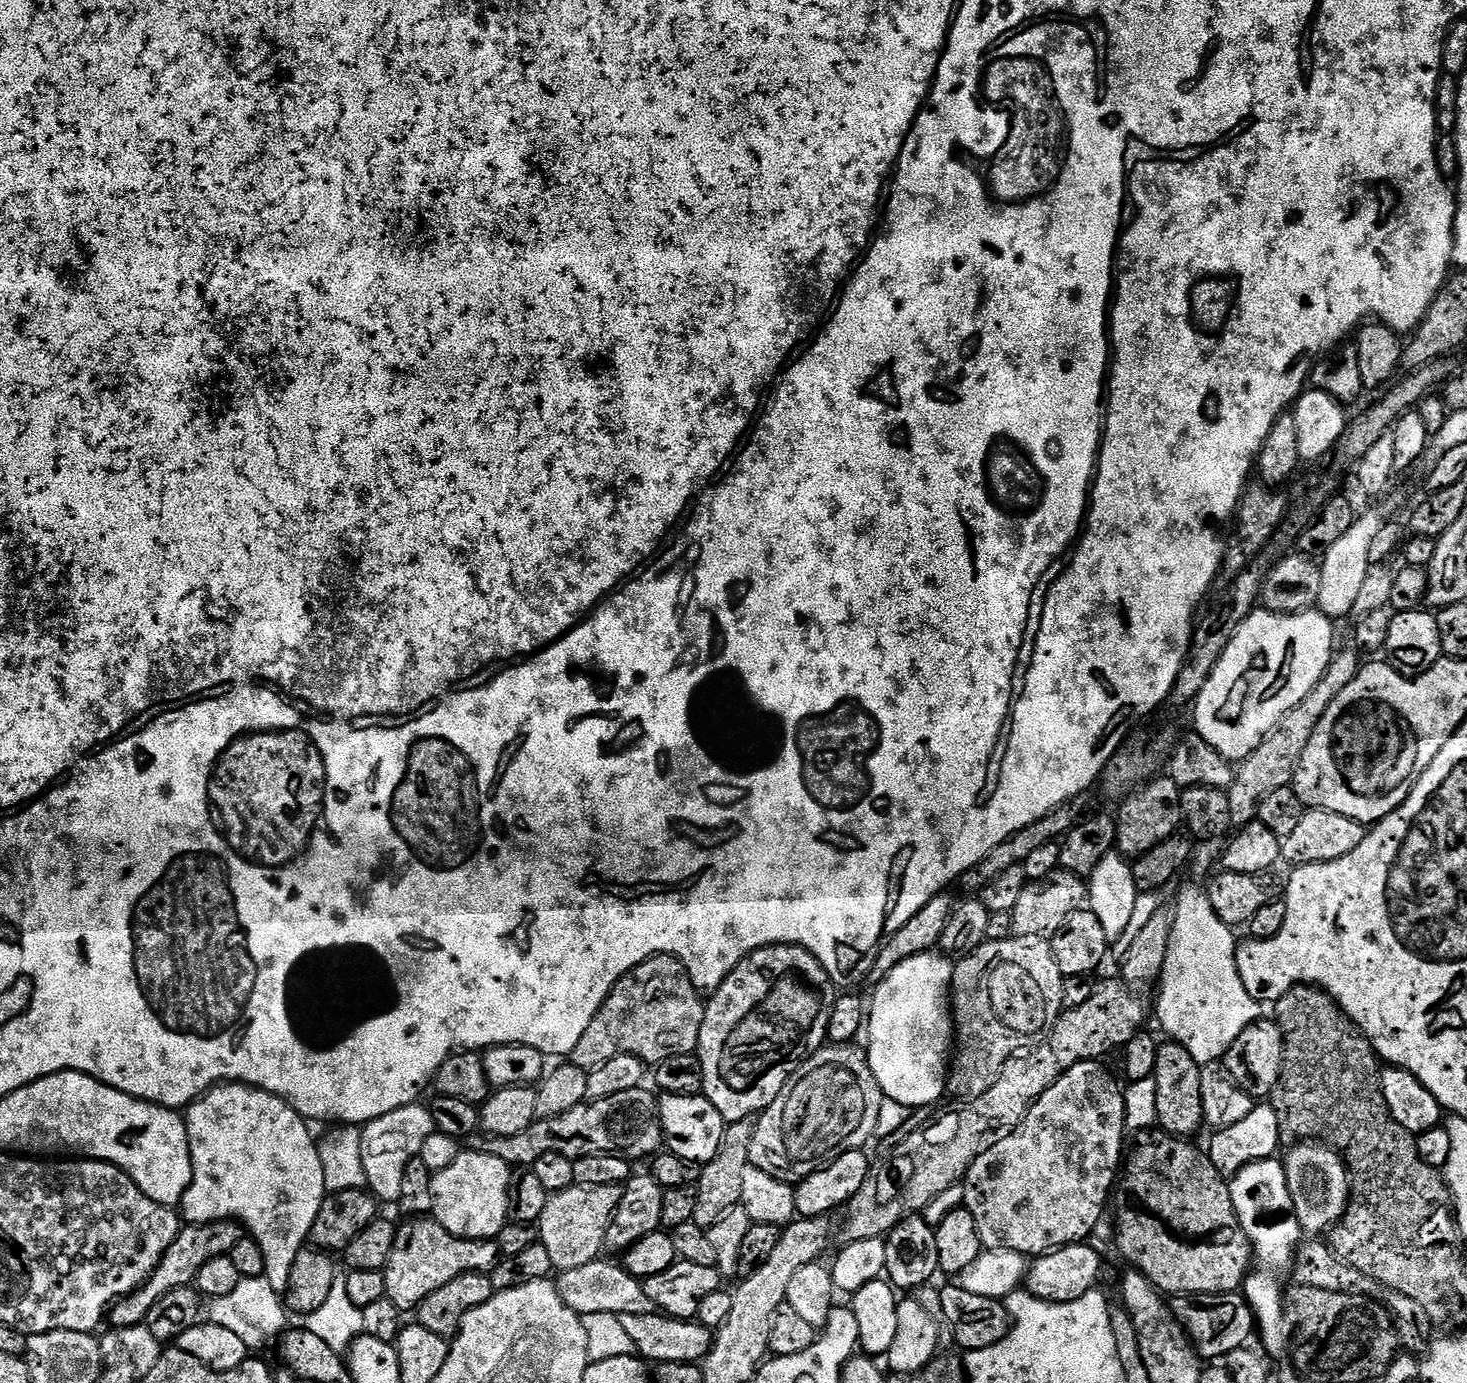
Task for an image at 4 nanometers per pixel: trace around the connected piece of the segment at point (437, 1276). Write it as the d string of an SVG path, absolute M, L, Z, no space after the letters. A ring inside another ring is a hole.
M408 1218L405 1220L408 1221L397 1227L394 1250L390 1250L390 1262L386 1262L386 1266L382 1270L386 1278L386 1296L390 1298L390 1302L394 1302L394 1306L400 1308L401 1313L411 1313L423 1300L430 1298L430 1294L434 1294L434 1290L446 1286L446 1282L454 1282L454 1278L458 1278L462 1274L467 1272L491 1273L502 1258L500 1247L497 1246L495 1239L458 1238L454 1234L450 1234L450 1230L446 1230L434 1218Z

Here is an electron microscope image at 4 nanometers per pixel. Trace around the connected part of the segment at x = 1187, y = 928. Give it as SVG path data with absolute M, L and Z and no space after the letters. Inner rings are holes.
M1207 891L1186 892L1179 898L1176 908L1174 907L1166 962L1158 981L1160 997L1156 1000L1156 1016L1168 1035L1165 1037L1171 1038L1177 1044L1184 1044L1186 1050L1190 1050L1194 1062L1202 1066L1223 1061L1238 1034L1242 1034L1246 1026L1250 1026L1262 1016L1261 1001L1250 998L1246 986L1242 986L1242 978L1236 965L1238 940L1232 936L1235 936L1233 929L1227 928L1218 918L1218 914L1214 914Z

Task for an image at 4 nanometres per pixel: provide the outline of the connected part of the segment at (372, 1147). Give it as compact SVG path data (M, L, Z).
M423 1103L407 1104L398 1110L390 1110L390 1114L382 1114L382 1118L371 1120L363 1125L362 1167L366 1169L367 1191L377 1201L395 1205L402 1198L402 1178L406 1175L406 1166L419 1157L422 1142L430 1138L436 1131L436 1123L432 1117L431 1107Z

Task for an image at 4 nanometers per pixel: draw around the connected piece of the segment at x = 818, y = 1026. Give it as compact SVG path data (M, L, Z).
M771 944L765 948L754 950L746 959L738 962L736 969L722 982L722 986L718 986L716 992L711 993L710 999L707 1001L698 1049L698 1055L702 1062L702 1078L704 1079L702 1095L710 1102L714 1102L714 1110L718 1110L718 1114L722 1114L722 1118L726 1122L746 1120L763 1112L765 1108L770 1106L770 1102L774 1102L774 1098L778 1098L778 1094L782 1094L782 1086L786 1086L790 1074L794 1074L794 1070L798 1070L801 1062L810 1059L819 1048L825 1047L830 1026L830 1010L834 1010L837 995L837 985L832 983L830 974L826 974L822 962L818 962L818 958L814 958L814 954L810 954L796 944Z

